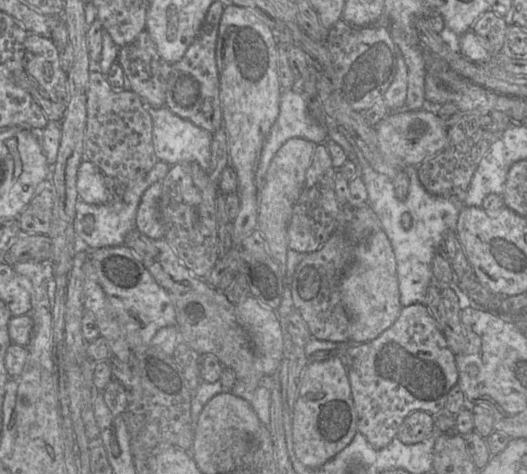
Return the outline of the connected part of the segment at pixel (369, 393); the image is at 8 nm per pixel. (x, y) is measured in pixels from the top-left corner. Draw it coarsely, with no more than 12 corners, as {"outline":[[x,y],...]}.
{"outline":[[425,304],[342,358],[375,450],[445,412],[456,356]]}

